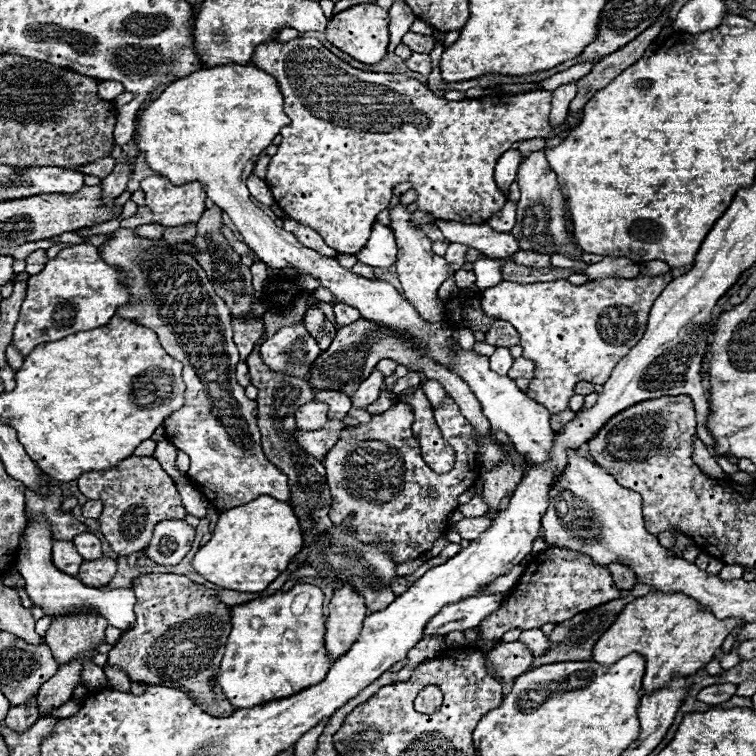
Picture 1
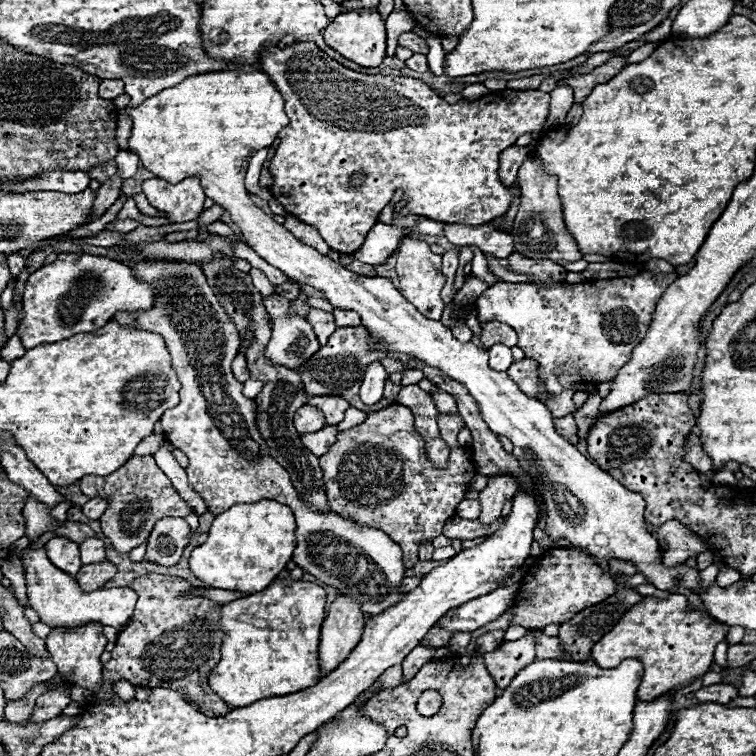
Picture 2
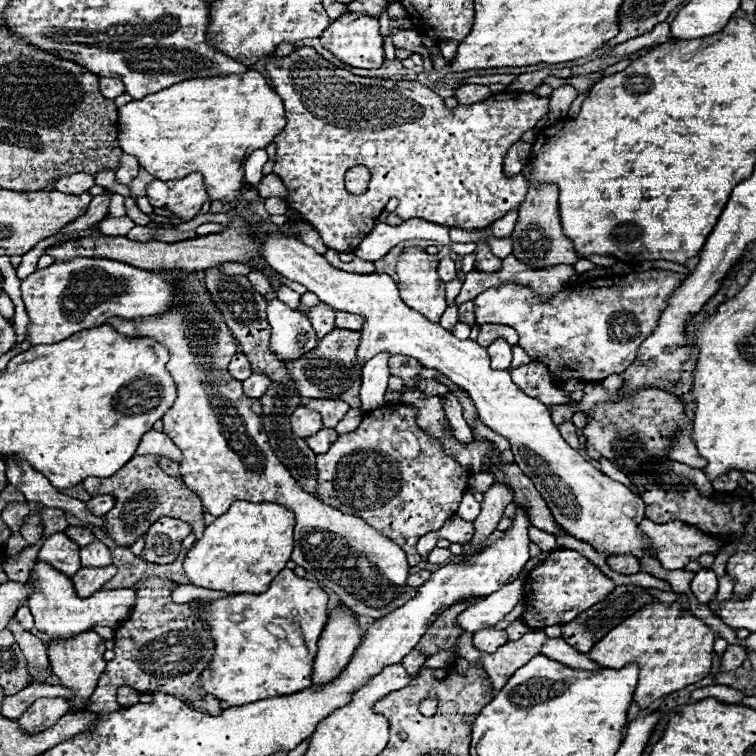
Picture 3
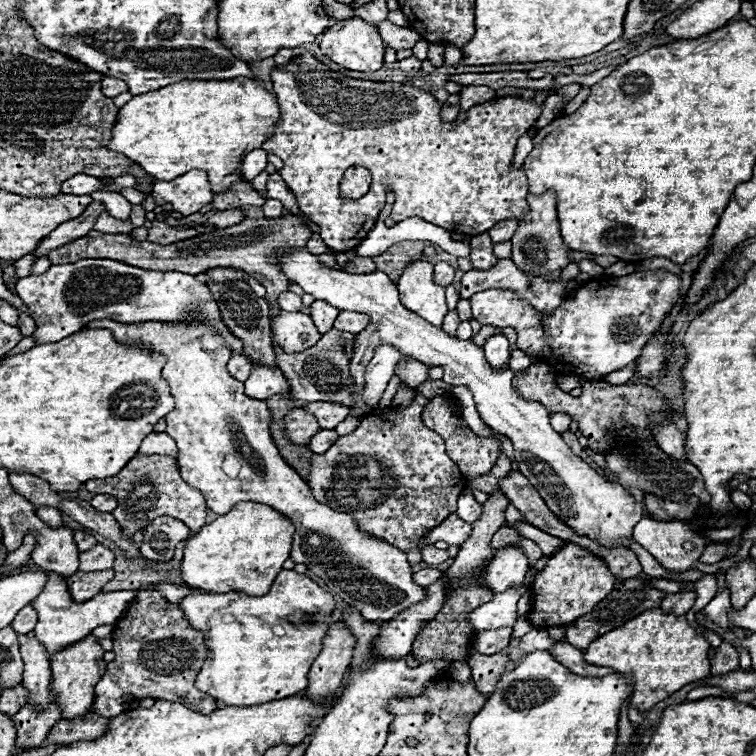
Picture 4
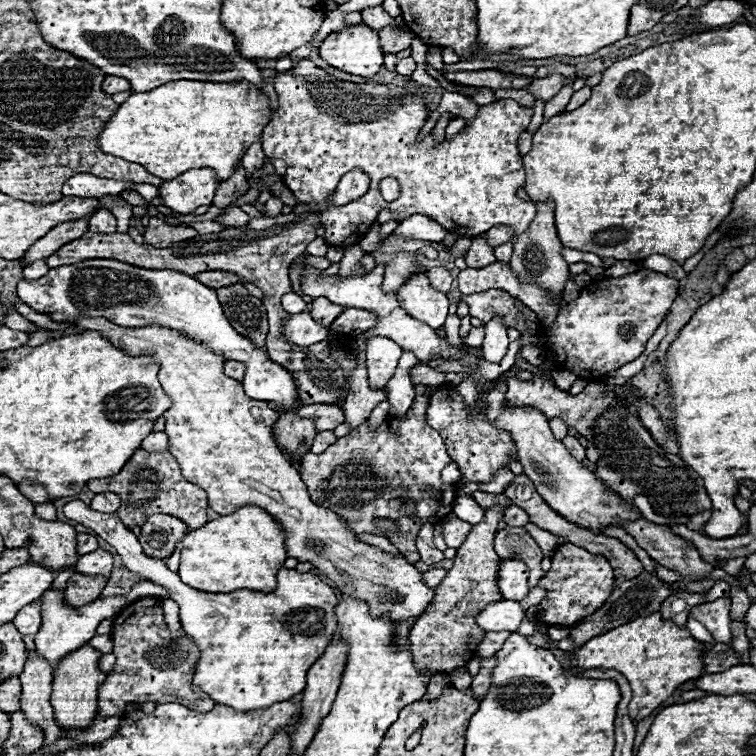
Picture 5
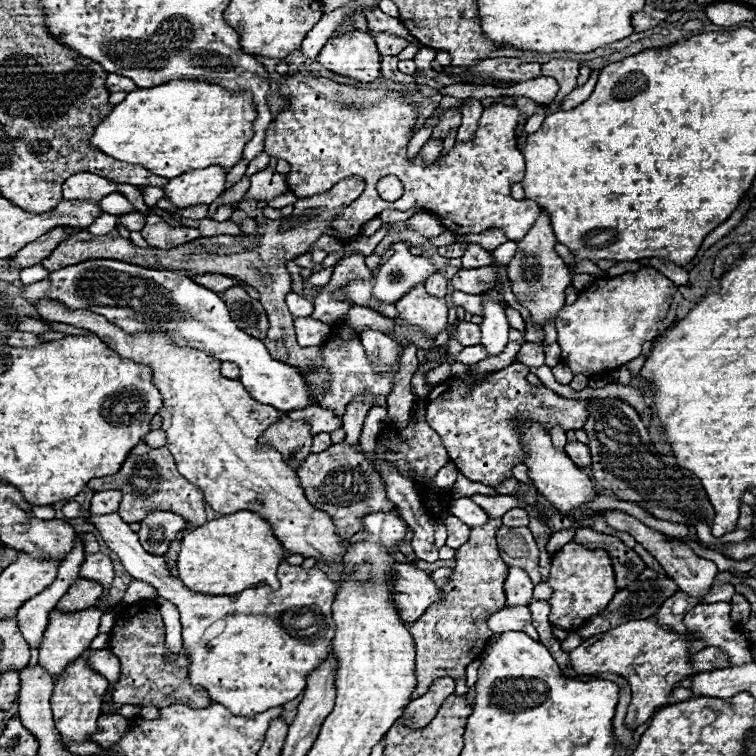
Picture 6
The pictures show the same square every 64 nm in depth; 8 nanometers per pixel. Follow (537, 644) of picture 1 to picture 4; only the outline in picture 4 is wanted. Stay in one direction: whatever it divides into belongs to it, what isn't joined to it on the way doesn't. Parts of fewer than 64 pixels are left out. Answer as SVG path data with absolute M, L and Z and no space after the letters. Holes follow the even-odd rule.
M556 642L556 644L550 648L550 654L552 654L560 664L564 664L570 672L580 674L580 676L608 676L608 674L616 674L612 668L586 664L584 658L582 658L582 650L574 648L574 646L566 644L566 642Z

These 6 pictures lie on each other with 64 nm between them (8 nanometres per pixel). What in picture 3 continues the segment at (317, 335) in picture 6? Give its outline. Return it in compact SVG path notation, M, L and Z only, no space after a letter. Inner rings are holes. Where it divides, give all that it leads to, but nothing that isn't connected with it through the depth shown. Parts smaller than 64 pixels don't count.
M278 298L268 302L268 322L272 322L270 350L278 360L300 358L318 346L318 338L308 316L298 310L290 310Z

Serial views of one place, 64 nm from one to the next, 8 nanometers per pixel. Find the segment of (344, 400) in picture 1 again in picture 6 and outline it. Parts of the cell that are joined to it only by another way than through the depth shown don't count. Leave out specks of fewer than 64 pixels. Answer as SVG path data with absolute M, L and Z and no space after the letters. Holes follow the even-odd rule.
M304 408L302 412L288 412L288 418L292 420L306 420L310 424L310 432L316 436L320 432L334 432L342 428L342 420L334 416L334 412L328 412L326 408Z

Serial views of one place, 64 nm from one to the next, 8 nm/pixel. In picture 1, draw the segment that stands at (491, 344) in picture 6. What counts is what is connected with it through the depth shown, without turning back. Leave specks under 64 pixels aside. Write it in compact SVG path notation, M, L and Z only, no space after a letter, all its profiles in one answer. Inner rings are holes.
M498 346L494 350L494 354L490 356L490 368L498 374L508 374L512 362L514 362L514 358L510 356L510 350L506 346Z

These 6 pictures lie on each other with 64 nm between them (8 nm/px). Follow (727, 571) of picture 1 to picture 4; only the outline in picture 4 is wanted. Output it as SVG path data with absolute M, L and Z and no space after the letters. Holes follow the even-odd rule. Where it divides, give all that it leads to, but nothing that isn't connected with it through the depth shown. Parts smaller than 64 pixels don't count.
M728 586L710 600L710 604L706 608L702 608L702 614L712 620L716 626L720 626L722 630L728 630L730 626L730 620L728 620L728 612L732 610L730 606L730 592L728 592Z

